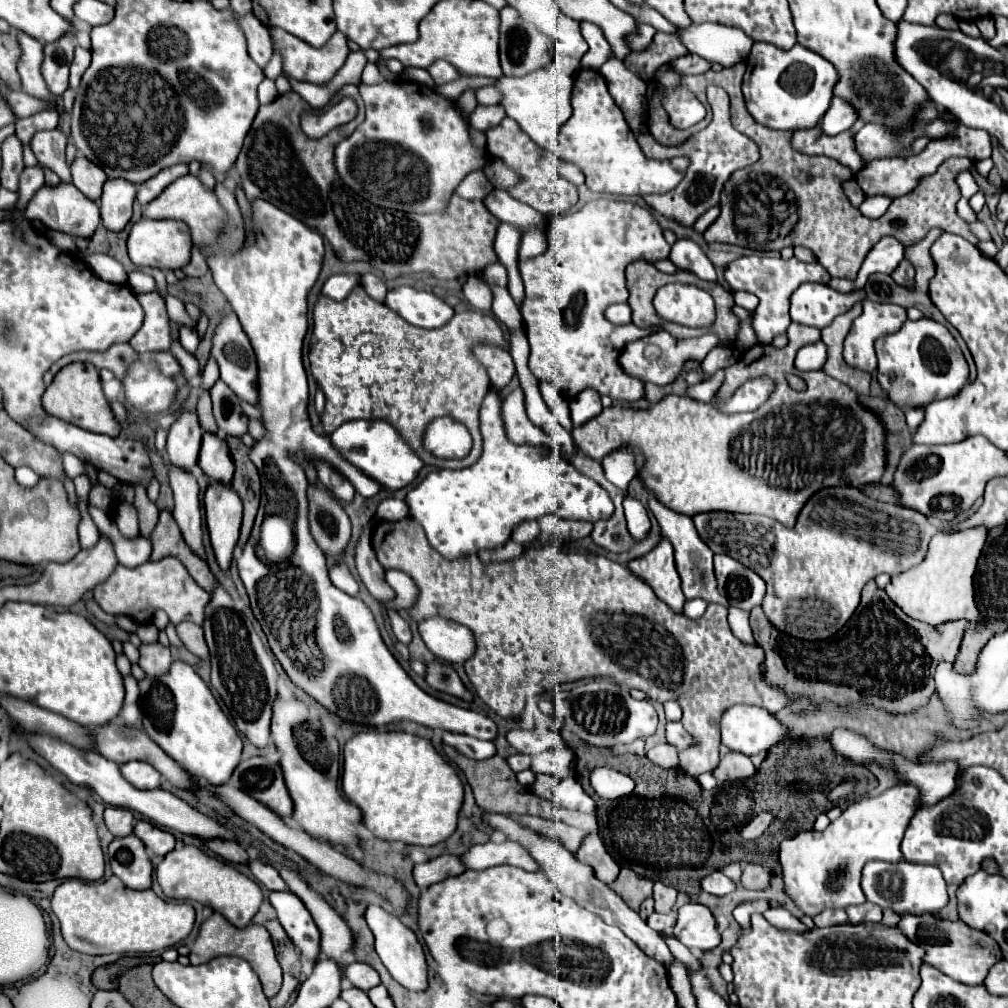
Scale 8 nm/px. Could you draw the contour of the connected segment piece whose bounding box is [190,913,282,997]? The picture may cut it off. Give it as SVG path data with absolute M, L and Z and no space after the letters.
M212 913L200 927L200 933L198 933L198 937L192 945L192 951L190 951L190 961L192 961L192 965L202 965L202 963L206 963L214 957L220 957L220 955L236 955L236 957L246 959L250 963L250 967L256 971L256 975L260 977L266 997L274 997L280 991L282 969L276 961L270 933L262 925L248 925L244 929L238 929L232 923L228 923L220 913Z

